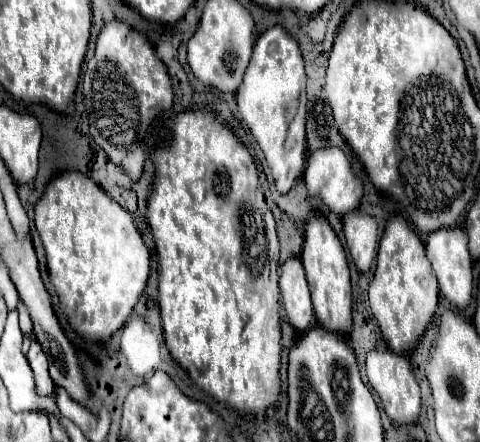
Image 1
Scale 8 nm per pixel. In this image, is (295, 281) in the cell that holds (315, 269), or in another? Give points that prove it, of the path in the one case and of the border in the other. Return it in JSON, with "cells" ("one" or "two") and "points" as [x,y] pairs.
{"cells":"two","points":[[300,256],[302,265],[305,269],[305,276],[311,291],[311,300],[314,306],[316,323]]}

